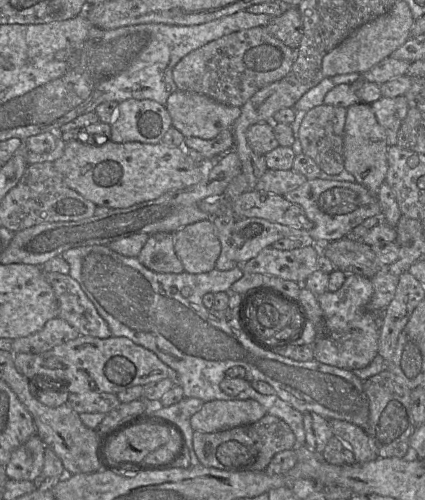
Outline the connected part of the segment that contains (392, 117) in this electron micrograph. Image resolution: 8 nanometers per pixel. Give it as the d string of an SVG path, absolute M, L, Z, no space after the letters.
M406 96L381 97L371 104L371 108L386 132L388 145L397 145L398 131L408 112Z

